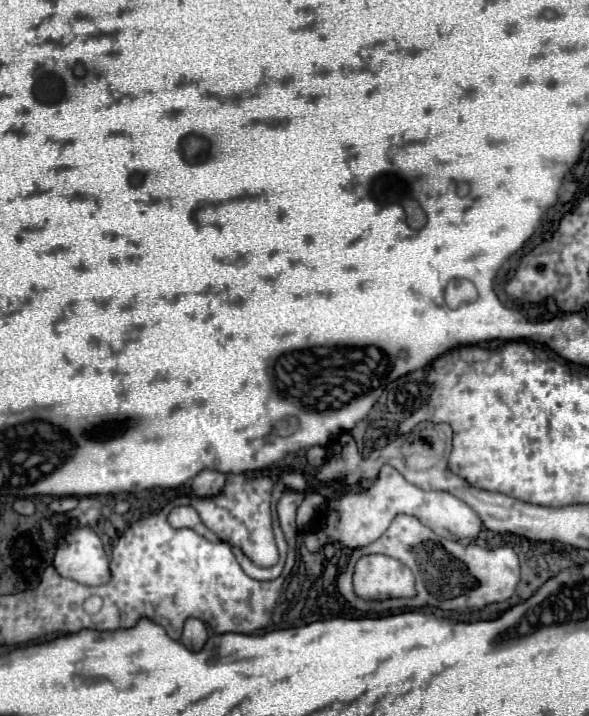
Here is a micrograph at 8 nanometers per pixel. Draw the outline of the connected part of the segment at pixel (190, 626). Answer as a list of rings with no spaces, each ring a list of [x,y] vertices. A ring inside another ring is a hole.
[[[186,619],[184,623],[184,633],[182,633],[182,643],[192,649],[192,651],[200,651],[204,647],[208,639],[208,629],[200,619]]]

